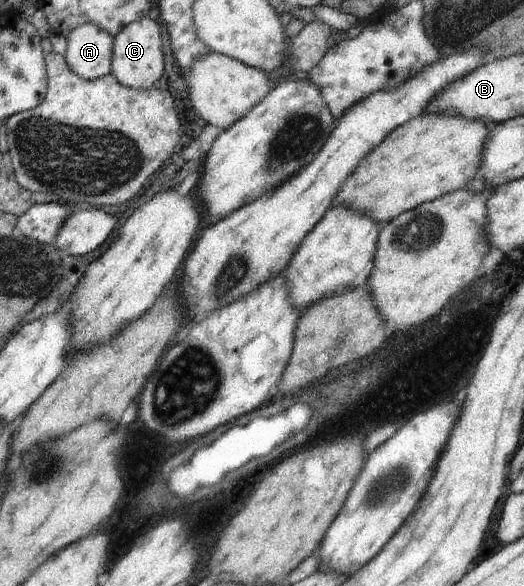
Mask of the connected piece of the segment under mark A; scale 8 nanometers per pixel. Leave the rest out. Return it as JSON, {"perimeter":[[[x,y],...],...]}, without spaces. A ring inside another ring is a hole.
{"perimeter":[[[95,23],[75,27],[68,35],[66,61],[79,77],[96,80],[112,73],[115,36]]]}

